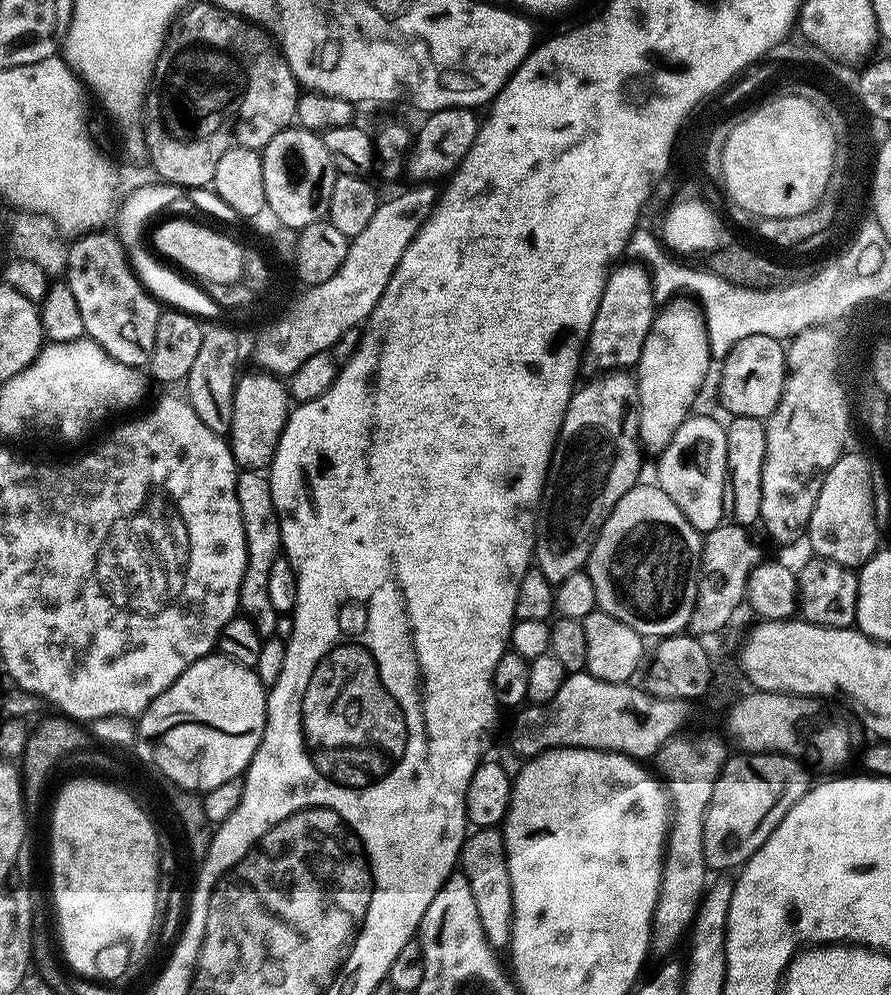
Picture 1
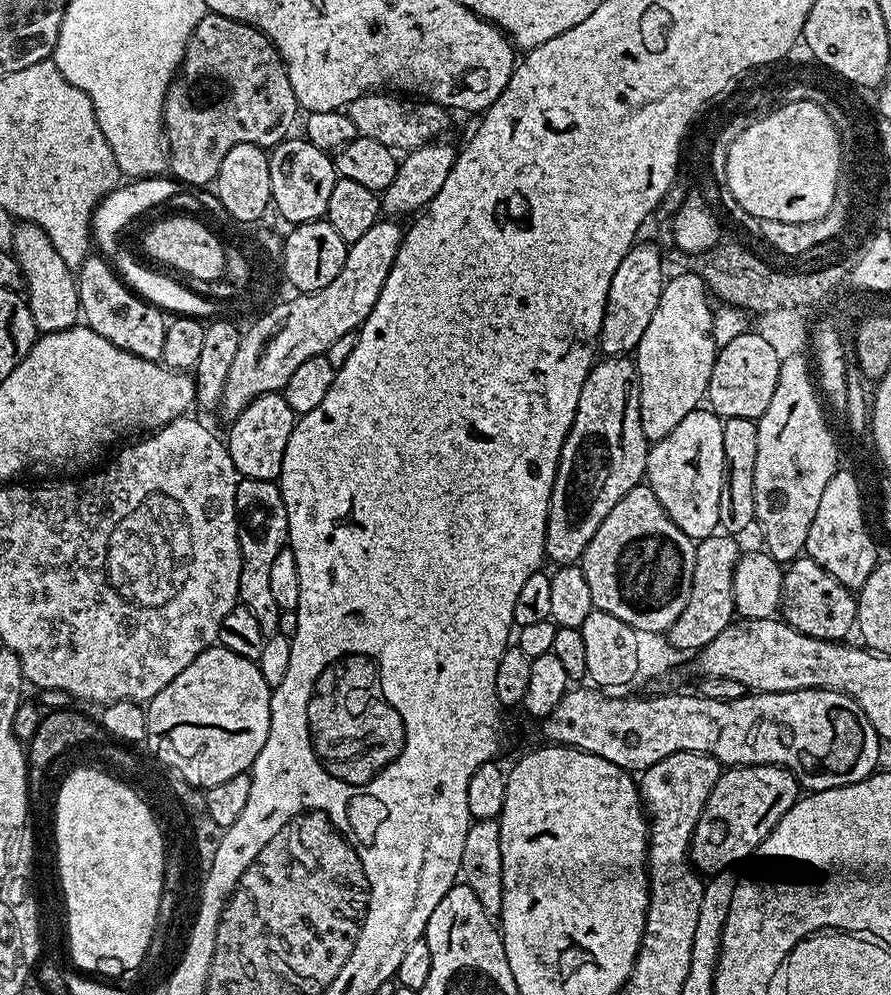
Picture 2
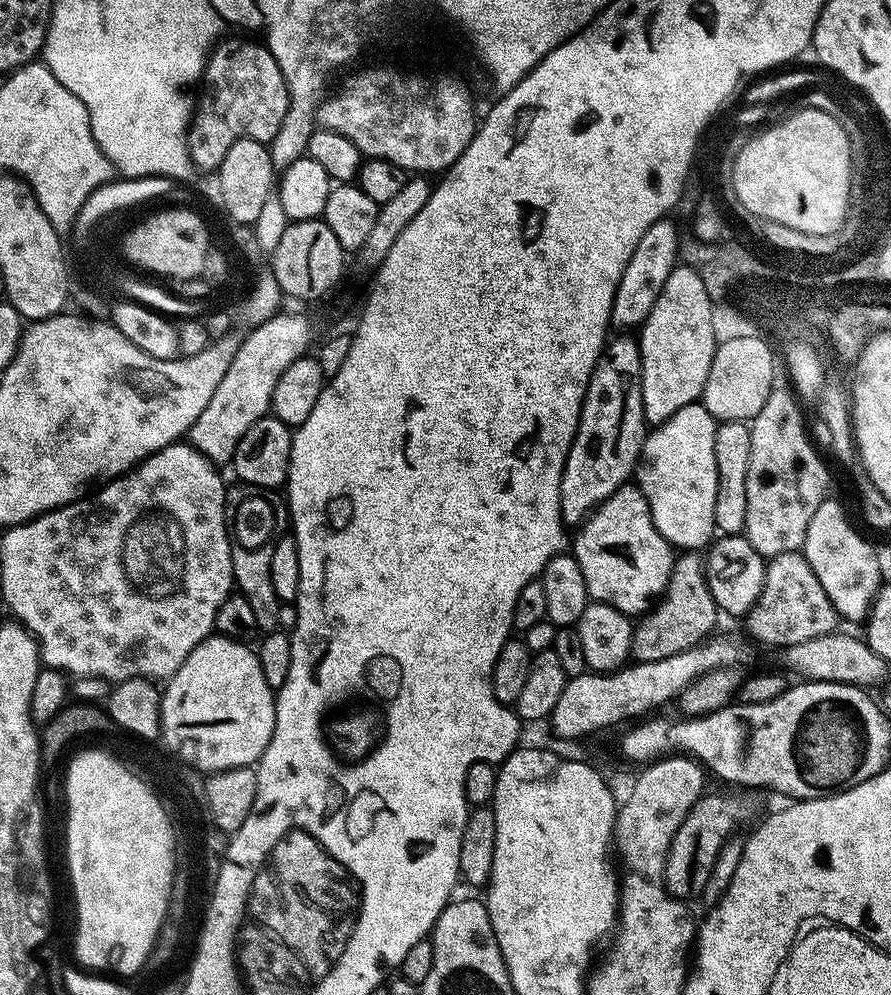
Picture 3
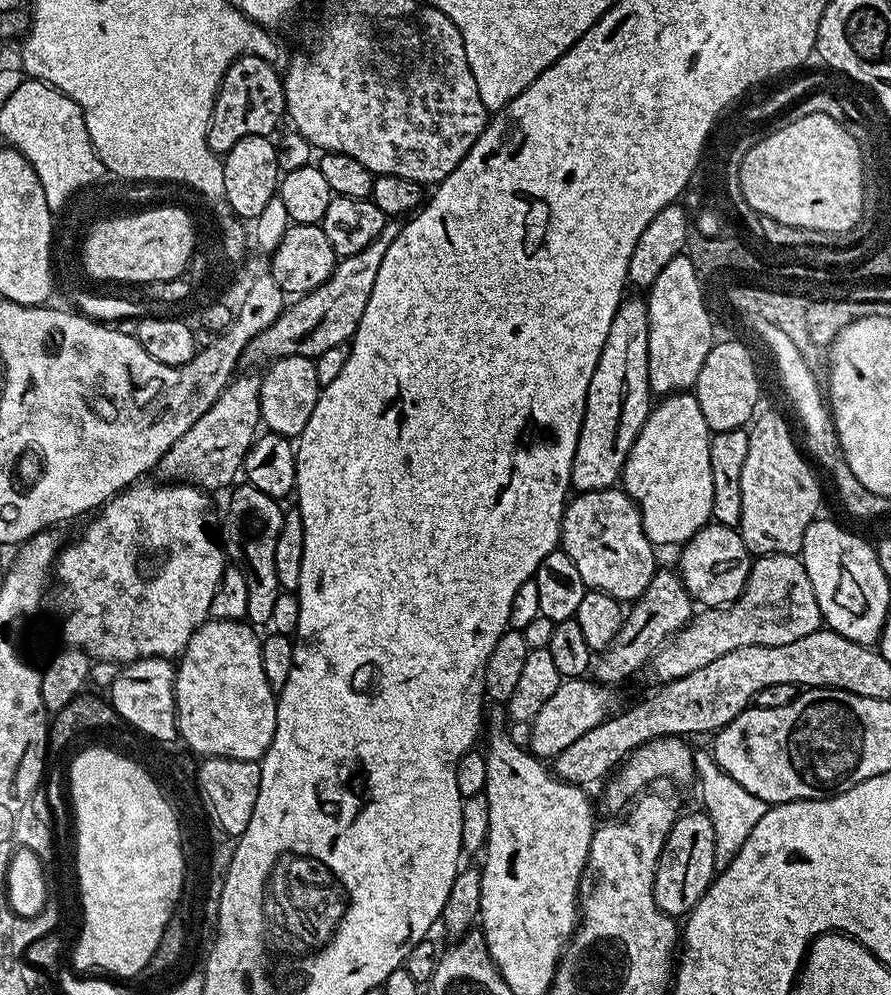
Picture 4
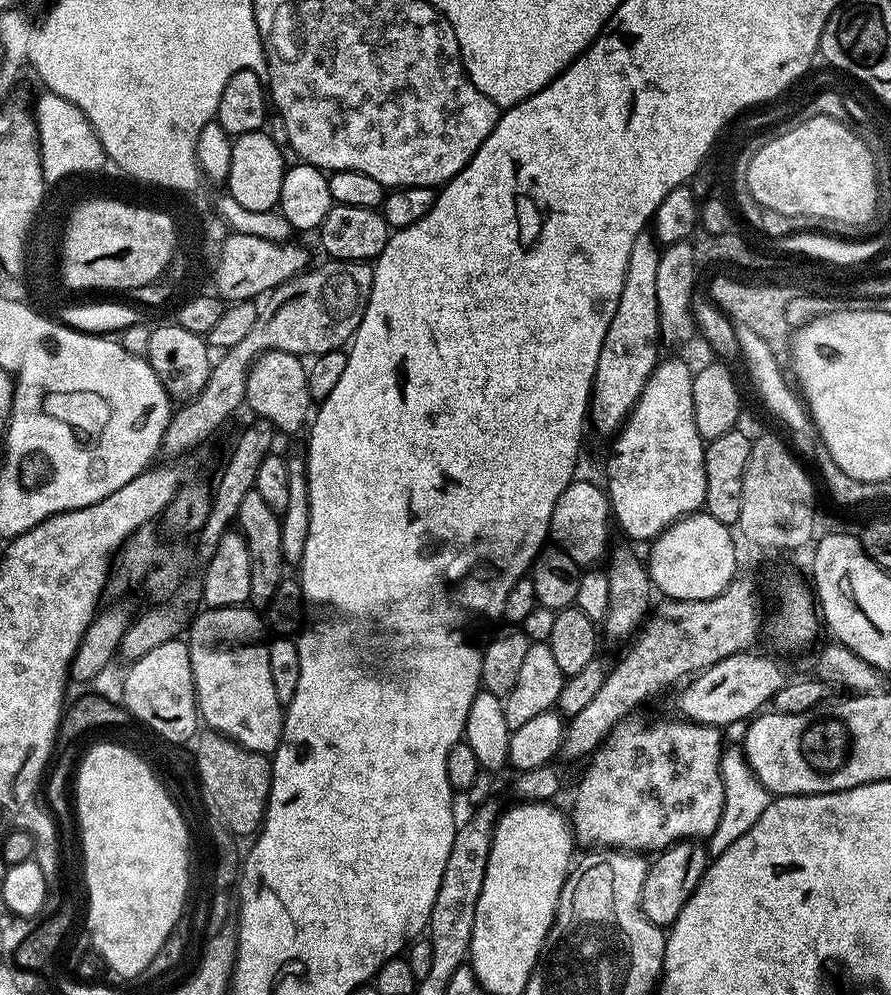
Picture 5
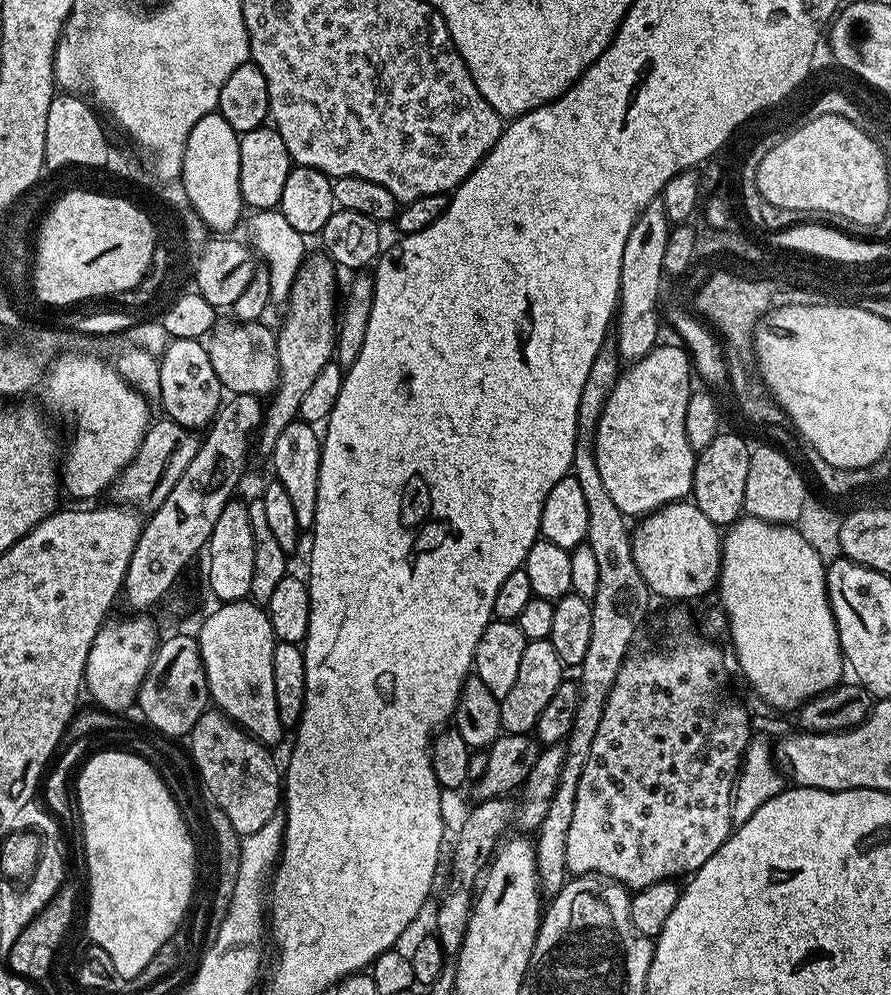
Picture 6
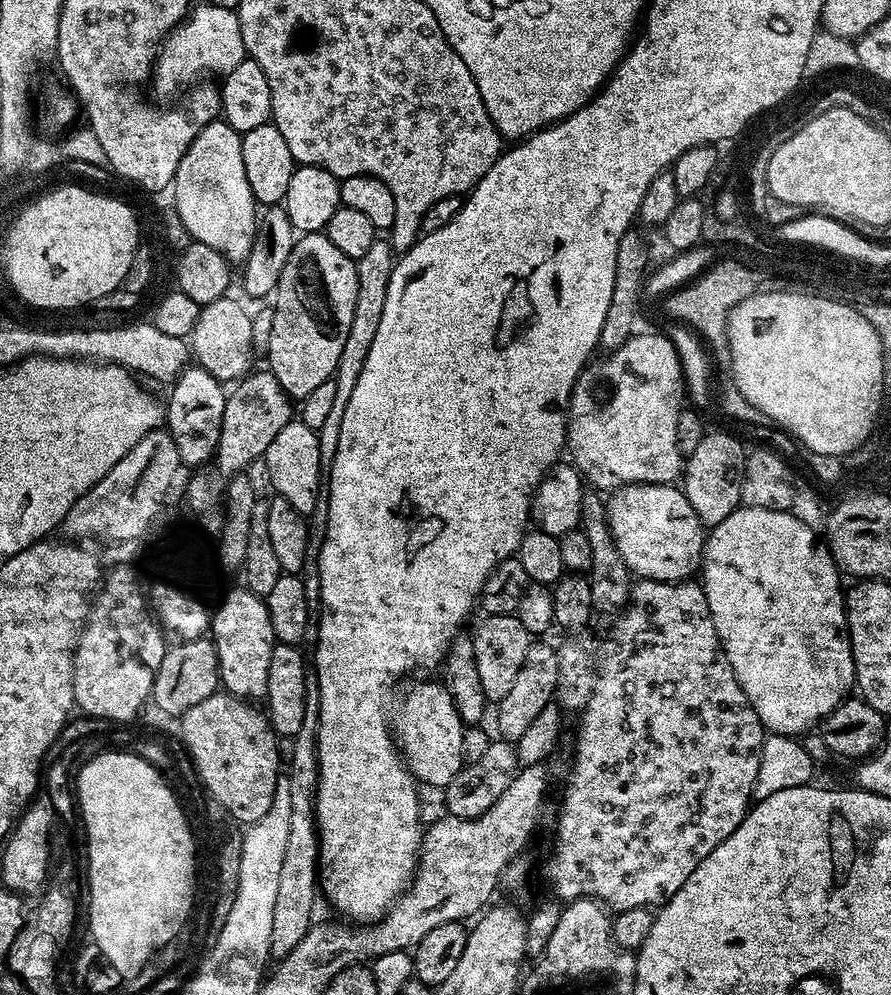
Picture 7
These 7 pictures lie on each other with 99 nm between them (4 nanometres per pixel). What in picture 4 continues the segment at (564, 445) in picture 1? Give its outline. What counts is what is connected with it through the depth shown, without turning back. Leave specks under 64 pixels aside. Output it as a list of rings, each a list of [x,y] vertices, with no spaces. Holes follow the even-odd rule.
[[[631,296],[621,300],[618,306],[614,322],[610,322],[610,334],[606,334],[606,346],[602,346],[602,354],[598,358],[594,378],[590,378],[586,410],[572,463],[571,487],[577,493],[611,488],[621,479],[626,458],[654,407],[653,401],[648,401],[648,302]]]

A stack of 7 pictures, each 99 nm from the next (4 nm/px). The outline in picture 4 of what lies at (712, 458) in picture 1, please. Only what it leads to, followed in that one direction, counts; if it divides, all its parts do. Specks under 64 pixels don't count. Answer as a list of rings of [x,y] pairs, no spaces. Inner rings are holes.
[[[691,391],[677,392],[663,397],[649,412],[634,446],[624,463],[622,487],[631,500],[635,500],[646,538],[654,546],[660,544],[687,544],[698,530],[702,530],[712,520],[714,502],[714,478],[710,474],[710,442],[712,436],[702,418],[702,406],[698,406]]]

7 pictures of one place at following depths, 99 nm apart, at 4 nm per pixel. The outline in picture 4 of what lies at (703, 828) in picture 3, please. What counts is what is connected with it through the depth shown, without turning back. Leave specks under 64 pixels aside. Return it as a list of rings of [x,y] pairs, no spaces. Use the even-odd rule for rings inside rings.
[[[703,810],[687,812],[677,816],[662,846],[654,874],[654,902],[658,902],[658,910],[673,918],[687,917],[718,872],[714,862],[714,822],[710,822],[708,813]]]

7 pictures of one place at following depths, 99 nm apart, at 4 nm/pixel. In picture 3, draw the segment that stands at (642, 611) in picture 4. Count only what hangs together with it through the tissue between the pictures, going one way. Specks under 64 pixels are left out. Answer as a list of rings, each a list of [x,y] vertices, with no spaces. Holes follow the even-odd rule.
[[[696,550],[681,553],[674,561],[665,596],[633,629],[632,656],[638,661],[661,661],[673,654],[695,648],[714,631],[720,611],[710,594],[703,555]]]

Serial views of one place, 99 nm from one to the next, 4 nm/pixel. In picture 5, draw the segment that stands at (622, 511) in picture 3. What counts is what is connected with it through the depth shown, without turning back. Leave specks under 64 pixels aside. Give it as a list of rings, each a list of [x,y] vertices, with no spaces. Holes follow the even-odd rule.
[[[573,479],[572,483],[558,494],[558,502],[554,502],[554,514],[550,514],[550,540],[555,547],[560,548],[574,562],[581,566],[596,566],[605,559],[609,551],[608,535],[613,525],[610,523],[612,506],[608,502],[608,493],[603,487],[591,484],[588,480]],[[608,520],[609,524],[608,525]],[[612,527],[612,528],[611,528]],[[605,551],[605,552],[604,552]]]

